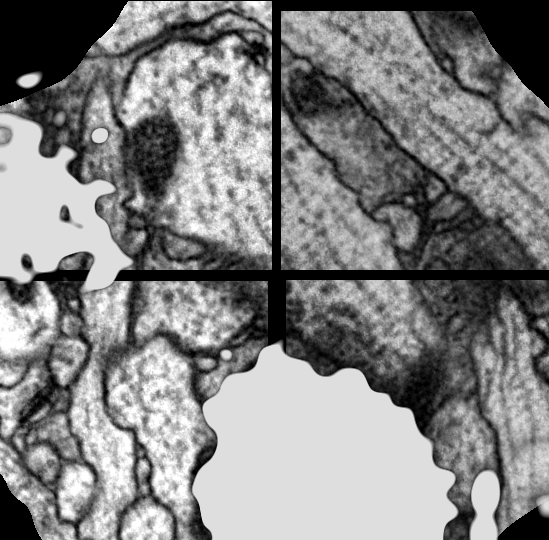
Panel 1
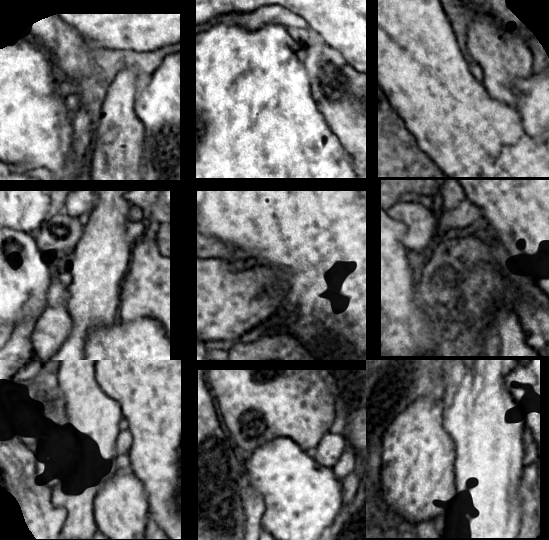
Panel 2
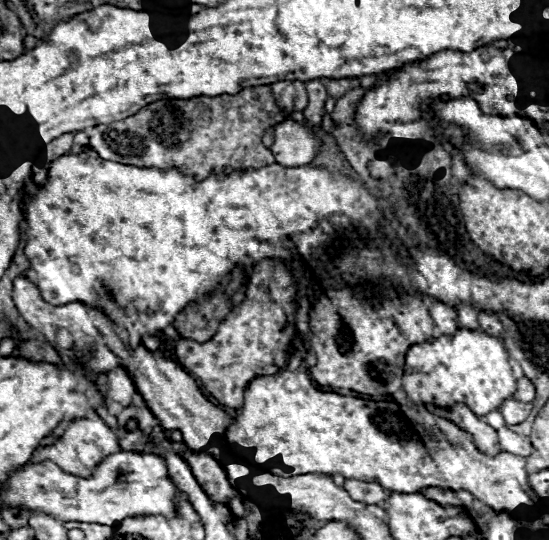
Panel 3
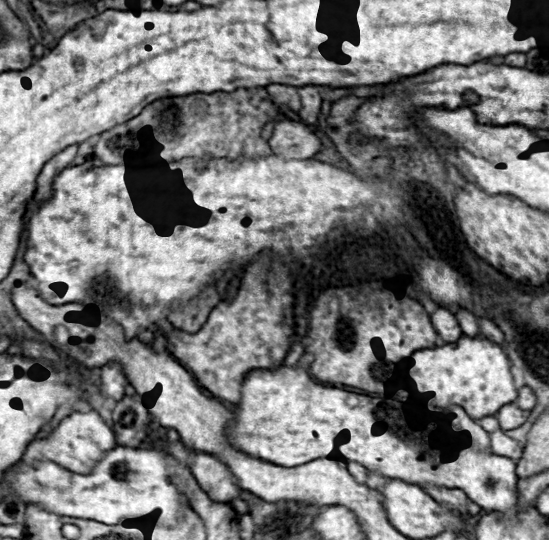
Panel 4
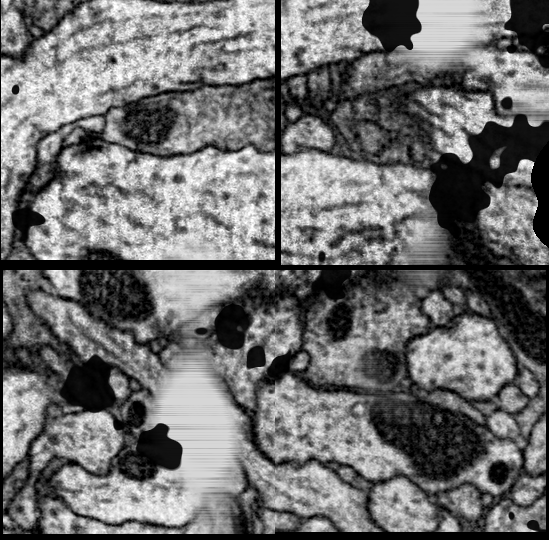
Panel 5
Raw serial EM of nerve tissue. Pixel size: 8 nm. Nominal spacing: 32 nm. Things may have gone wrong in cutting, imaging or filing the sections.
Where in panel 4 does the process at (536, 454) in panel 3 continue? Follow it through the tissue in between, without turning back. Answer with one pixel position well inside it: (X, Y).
(545, 438)

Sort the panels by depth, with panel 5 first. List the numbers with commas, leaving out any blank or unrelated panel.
5, 1, 2, 4, 3

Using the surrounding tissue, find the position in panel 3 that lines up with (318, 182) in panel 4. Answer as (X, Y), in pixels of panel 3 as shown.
(318, 188)

